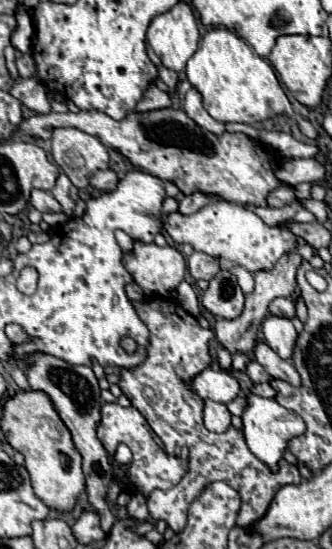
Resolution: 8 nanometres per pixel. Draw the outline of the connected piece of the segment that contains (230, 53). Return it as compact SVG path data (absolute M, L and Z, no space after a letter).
M210 29L186 65L190 85L202 95L204 109L222 123L256 125L276 115L292 115L292 105L272 69L230 29Z

